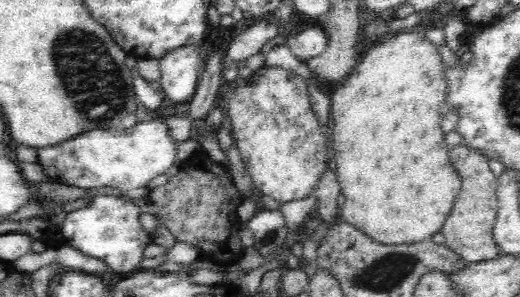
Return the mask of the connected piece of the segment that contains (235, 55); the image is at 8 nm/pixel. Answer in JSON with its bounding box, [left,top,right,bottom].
[221,17,276,82]

